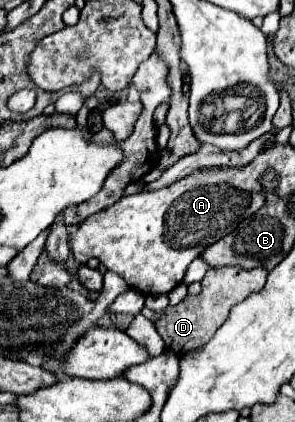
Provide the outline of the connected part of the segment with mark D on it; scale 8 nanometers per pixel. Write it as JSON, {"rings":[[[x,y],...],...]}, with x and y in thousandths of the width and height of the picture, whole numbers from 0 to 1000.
{"rings":[[[732,633],[732,637],[705,637],[692,671],[685,671],[685,690],[678,699],[637,699],[610,723],[576,727],[542,737],[542,751],[522,761],[549,808],[556,808],[556,836],[590,836],[597,846],[624,846],[644,832],[678,827],[692,813],[705,813],[732,780],[773,756],[780,727],[793,727],[800,718],[814,718],[820,709],[834,709],[847,694],[868,694],[895,680],[902,671],[902,652],[908,642],[895,633],[868,633],[868,637],[800,637],[800,633]]]}

